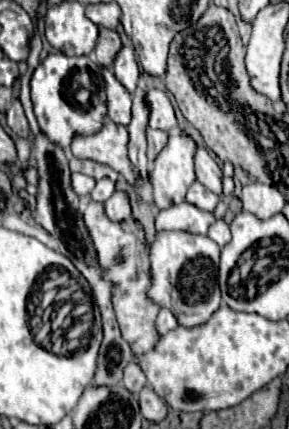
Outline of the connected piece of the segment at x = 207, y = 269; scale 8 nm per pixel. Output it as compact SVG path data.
M186 231L158 233L154 243L150 245L150 299L154 299L154 303L158 303L160 307L170 309L184 327L206 323L206 319L210 319L210 315L220 307L218 257L220 247L206 235L194 235Z

